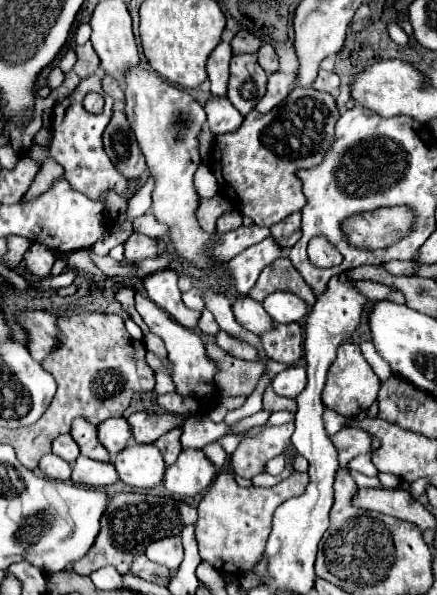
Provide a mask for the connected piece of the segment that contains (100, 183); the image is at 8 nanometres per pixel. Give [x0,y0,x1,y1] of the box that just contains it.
[29,75,129,201]

